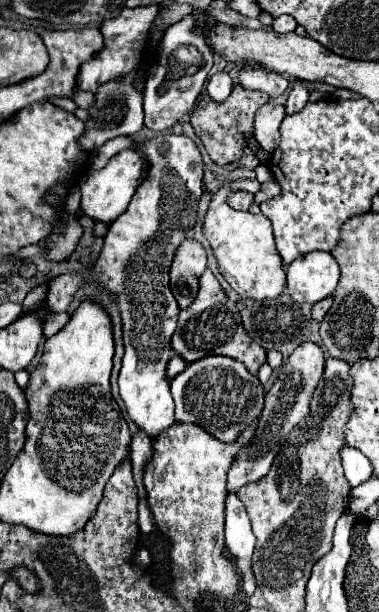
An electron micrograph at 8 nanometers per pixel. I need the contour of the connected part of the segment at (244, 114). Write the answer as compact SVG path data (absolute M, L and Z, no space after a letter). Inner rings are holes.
M240 84L234 86L228 100L224 100L220 104L210 100L210 96L206 92L202 92L196 108L190 114L190 124L196 132L196 136L202 140L206 152L218 166L232 164L240 158L242 150L246 148L246 140L252 136L252 130L254 130L254 114L268 100L270 100L268 94L264 94L260 90L246 90Z

